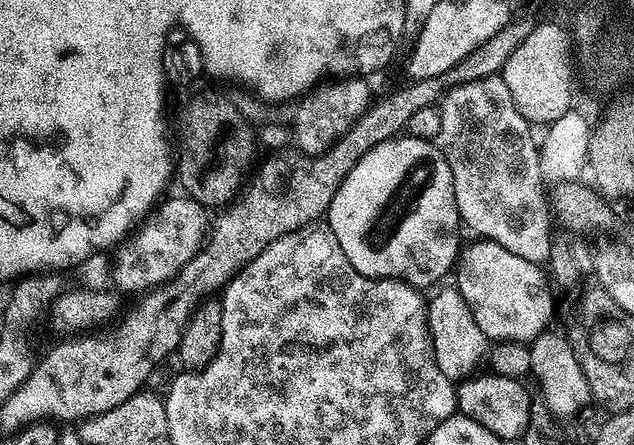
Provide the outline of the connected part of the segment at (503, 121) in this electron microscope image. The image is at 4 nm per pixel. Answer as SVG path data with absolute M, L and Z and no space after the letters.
M497 74L455 84L445 91L438 107L442 121L435 143L442 150L454 178L455 204L461 223L467 229L469 227L473 235L498 241L506 250L526 261L545 263L551 253L554 220L547 191L541 188L544 177L541 149L532 136L530 123L512 102L505 80Z

